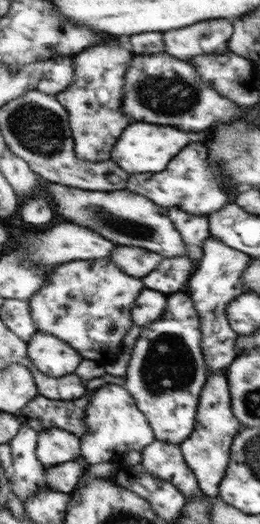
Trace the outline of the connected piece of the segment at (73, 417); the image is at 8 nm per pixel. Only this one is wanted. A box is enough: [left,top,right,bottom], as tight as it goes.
[16,373,126,440]

